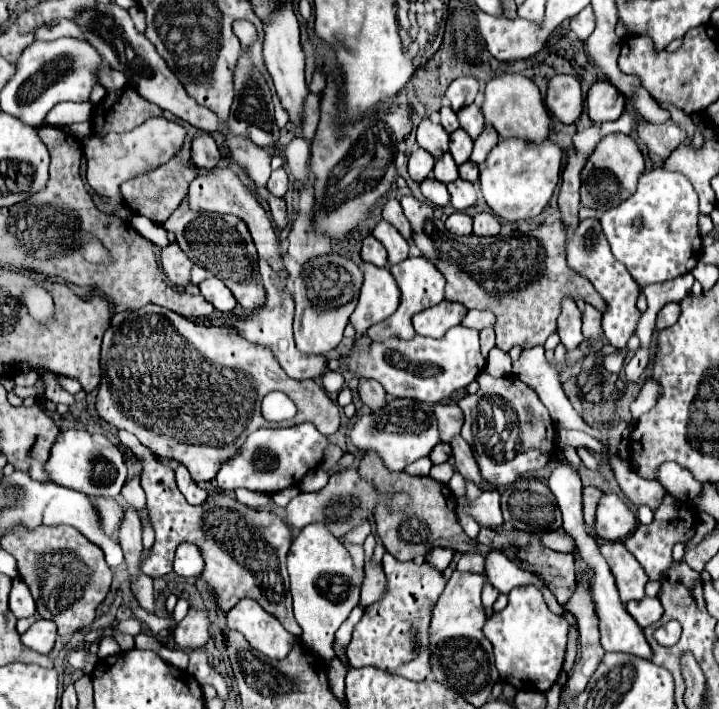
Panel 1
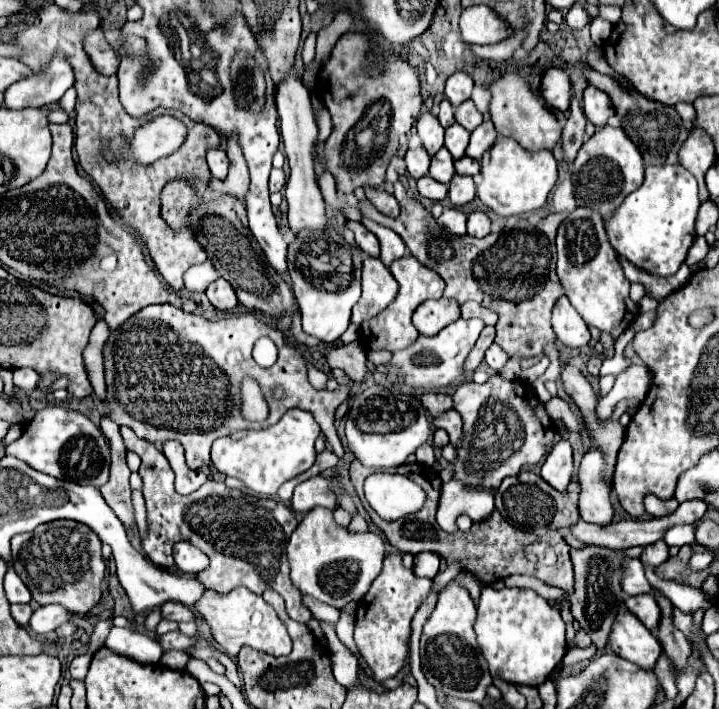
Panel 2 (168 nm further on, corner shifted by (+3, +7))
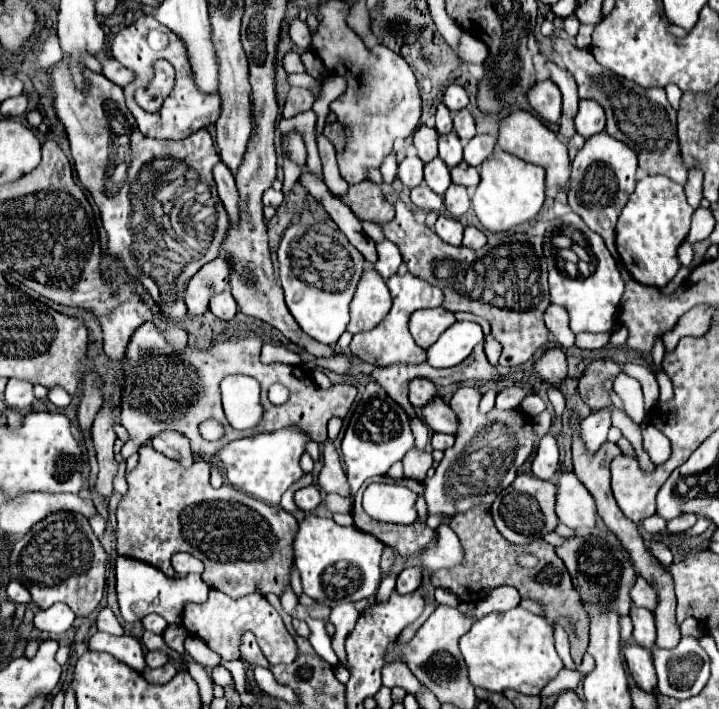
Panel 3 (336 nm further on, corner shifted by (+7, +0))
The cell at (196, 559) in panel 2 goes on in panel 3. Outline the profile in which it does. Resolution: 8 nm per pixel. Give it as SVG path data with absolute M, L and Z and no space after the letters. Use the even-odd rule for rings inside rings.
M175 553L173 555L173 569L177 571L177 575L203 573L203 563L189 553Z

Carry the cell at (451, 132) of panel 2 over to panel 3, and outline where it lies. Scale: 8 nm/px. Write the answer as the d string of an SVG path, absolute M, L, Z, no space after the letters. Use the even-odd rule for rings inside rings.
M455 133L439 137L439 157L447 163L447 167L455 167L463 161L463 145Z

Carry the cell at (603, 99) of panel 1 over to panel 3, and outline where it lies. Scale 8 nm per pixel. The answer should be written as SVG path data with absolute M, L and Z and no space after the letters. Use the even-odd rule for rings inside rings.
M579 101L579 113L575 115L575 129L581 137L591 137L605 129L605 113L597 101Z

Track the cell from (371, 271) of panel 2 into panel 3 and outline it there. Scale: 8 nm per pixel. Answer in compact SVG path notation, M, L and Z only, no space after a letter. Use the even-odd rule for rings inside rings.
M367 263L349 307L351 321L347 323L347 331L355 335L377 327L377 323L389 313L389 309L391 309L391 293L383 277L379 277L377 271Z

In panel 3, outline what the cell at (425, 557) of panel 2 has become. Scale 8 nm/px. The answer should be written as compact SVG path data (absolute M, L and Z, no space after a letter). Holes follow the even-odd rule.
M409 567L409 569L403 569L397 577L397 585L395 589L401 593L401 595L407 595L411 591L415 591L419 585L421 585L421 579L423 579L423 573L419 567Z

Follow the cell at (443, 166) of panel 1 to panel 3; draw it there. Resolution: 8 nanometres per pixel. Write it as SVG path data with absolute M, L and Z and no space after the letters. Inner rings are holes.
M435 157L431 163L425 165L425 183L439 195L443 195L447 191L447 187L451 185L451 175L449 175L449 167Z

